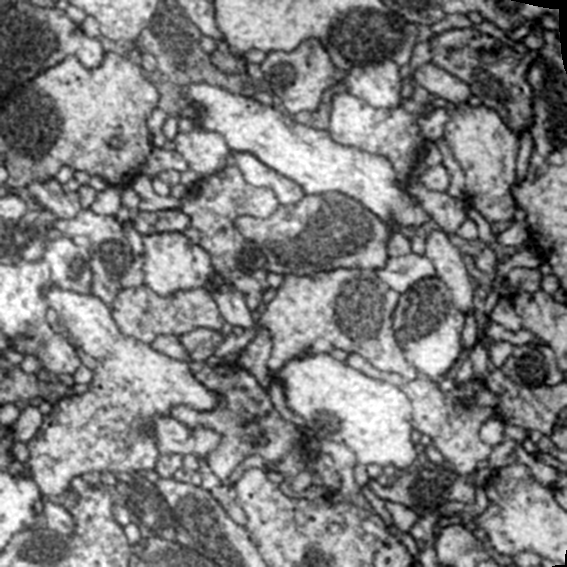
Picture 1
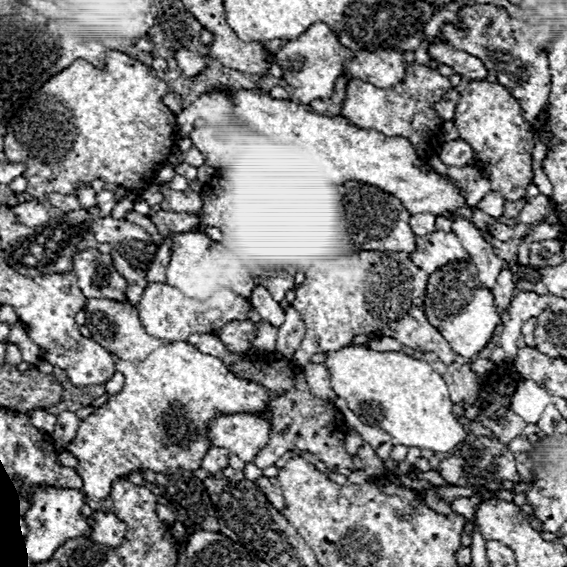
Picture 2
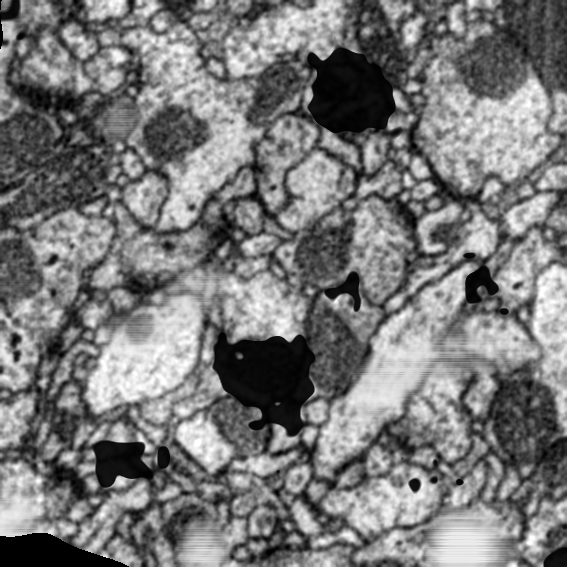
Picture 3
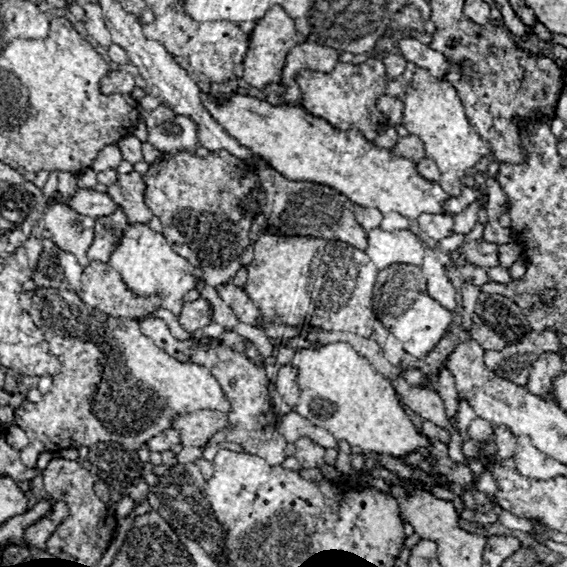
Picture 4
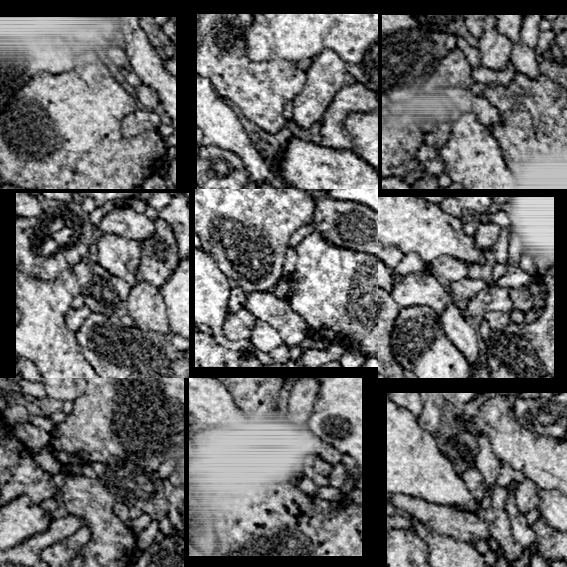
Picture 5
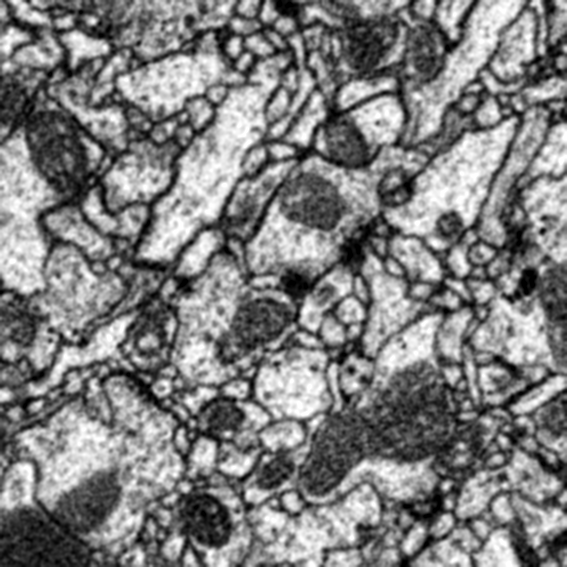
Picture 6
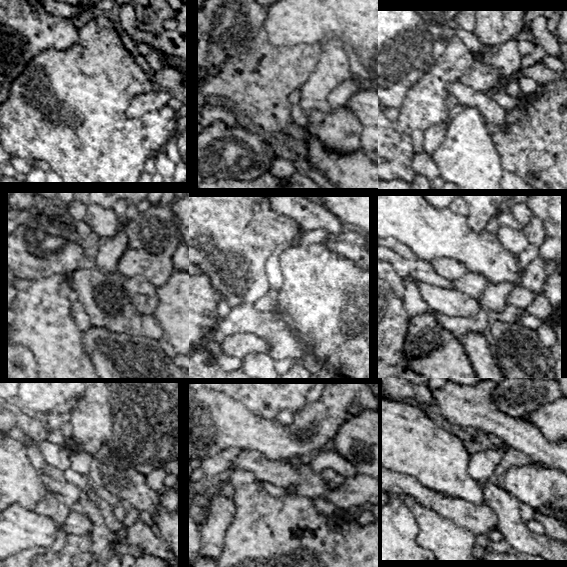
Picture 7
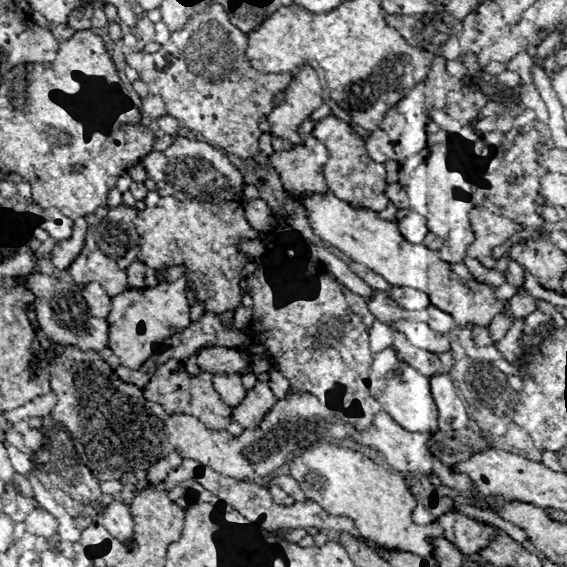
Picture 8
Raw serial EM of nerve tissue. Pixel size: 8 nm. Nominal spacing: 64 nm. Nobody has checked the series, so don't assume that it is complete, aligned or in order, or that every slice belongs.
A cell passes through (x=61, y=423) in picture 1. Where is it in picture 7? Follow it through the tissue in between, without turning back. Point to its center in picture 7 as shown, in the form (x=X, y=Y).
(x=139, y=410)

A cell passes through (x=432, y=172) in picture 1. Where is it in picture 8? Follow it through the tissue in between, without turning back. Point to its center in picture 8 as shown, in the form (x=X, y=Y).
(x=414, y=229)

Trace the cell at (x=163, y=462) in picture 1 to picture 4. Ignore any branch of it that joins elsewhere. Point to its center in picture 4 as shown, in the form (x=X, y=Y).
(x=166, y=440)

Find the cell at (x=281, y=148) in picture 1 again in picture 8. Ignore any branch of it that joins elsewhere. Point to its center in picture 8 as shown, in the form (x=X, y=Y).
(x=360, y=234)

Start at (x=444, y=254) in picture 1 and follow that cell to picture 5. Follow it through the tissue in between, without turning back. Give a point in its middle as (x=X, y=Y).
(x=457, y=331)

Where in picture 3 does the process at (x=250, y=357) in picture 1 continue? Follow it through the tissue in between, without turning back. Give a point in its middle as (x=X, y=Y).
(x=243, y=269)

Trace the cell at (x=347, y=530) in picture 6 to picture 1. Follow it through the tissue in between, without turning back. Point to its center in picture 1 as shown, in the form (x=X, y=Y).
(x=13, y=295)

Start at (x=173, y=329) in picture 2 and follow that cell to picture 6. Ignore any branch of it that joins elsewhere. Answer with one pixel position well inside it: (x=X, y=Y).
(x=283, y=436)

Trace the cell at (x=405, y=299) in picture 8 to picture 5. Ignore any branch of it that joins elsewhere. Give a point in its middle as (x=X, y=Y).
(x=452, y=270)

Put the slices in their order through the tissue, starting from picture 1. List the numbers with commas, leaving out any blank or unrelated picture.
1, 2, 3, 4, 5, 6, 7, 8

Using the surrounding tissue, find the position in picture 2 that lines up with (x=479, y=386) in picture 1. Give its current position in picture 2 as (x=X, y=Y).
(x=512, y=358)

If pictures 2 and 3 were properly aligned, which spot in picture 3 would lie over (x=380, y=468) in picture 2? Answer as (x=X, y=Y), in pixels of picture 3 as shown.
(x=88, y=317)

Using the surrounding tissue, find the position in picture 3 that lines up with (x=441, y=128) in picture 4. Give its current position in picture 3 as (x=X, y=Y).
(x=390, y=499)

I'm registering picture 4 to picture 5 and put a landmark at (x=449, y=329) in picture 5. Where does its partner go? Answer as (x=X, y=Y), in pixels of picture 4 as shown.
(x=432, y=289)

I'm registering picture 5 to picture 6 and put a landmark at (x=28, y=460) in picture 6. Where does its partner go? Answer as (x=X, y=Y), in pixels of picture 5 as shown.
(x=71, y=63)

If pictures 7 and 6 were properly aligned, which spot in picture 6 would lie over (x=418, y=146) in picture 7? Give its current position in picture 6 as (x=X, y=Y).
(x=148, y=135)

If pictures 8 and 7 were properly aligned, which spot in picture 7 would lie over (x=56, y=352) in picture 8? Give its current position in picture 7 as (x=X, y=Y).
(x=107, y=347)

